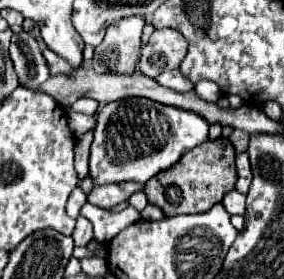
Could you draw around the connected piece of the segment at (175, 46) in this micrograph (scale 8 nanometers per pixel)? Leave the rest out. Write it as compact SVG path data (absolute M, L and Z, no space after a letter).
M161 28L155 30L147 46L141 50L139 68L149 78L159 76L159 72L179 68L181 60L187 54L187 40L179 30Z

